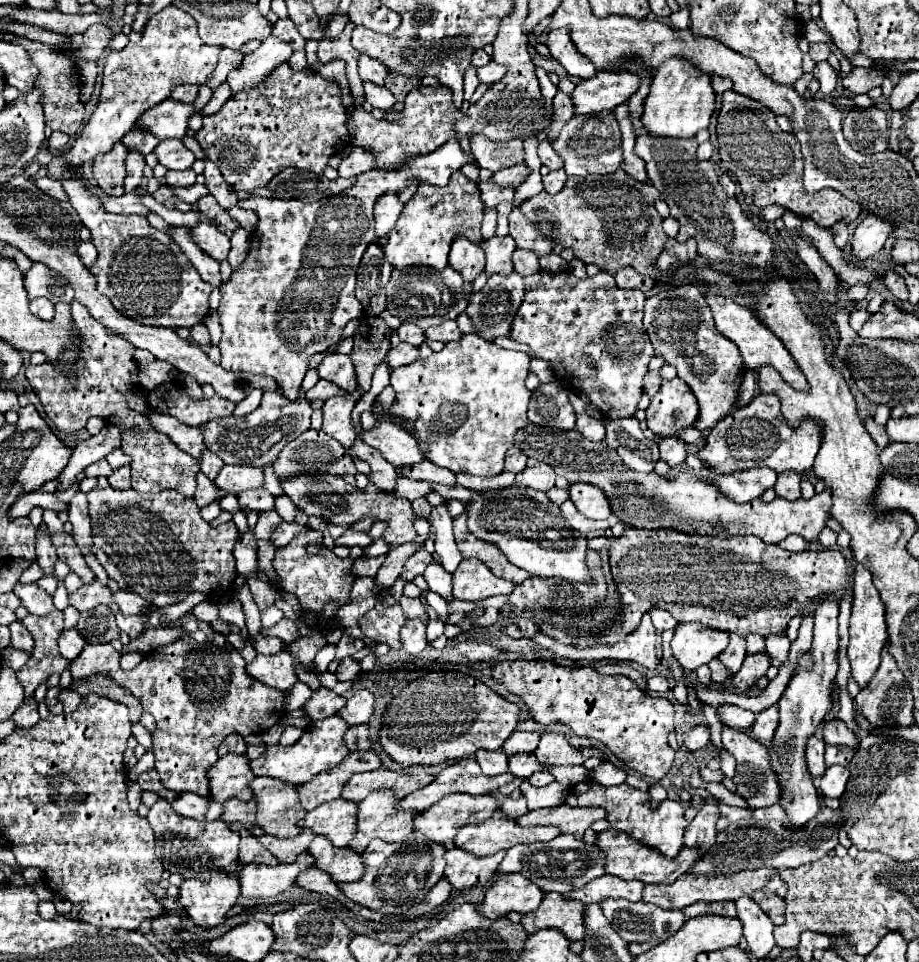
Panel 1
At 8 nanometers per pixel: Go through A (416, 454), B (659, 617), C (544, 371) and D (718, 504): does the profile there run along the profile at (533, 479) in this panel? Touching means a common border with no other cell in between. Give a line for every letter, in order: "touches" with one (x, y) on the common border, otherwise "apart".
A: apart
B: apart
C: apart
D: touches (545, 463)

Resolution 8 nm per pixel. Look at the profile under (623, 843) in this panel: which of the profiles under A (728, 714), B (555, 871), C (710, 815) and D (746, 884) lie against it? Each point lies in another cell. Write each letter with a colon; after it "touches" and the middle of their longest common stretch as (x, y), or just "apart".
A: apart
B: touches (603, 856)
C: touches (694, 845)
D: touches (669, 883)

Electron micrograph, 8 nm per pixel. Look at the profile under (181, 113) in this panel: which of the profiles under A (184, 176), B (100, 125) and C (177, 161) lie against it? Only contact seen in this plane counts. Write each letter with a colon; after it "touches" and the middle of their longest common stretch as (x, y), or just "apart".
A: apart
B: touches (149, 109)
C: touches (170, 137)

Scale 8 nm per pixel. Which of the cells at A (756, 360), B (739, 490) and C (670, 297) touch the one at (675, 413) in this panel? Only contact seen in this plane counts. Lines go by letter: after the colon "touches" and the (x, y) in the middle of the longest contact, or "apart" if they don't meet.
A: apart
B: apart
C: touches (693, 395)

